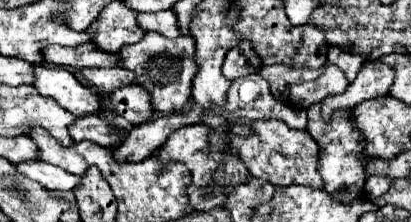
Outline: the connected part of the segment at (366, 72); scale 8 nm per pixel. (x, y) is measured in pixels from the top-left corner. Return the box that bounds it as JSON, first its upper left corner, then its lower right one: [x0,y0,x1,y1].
[321,61,395,119]

